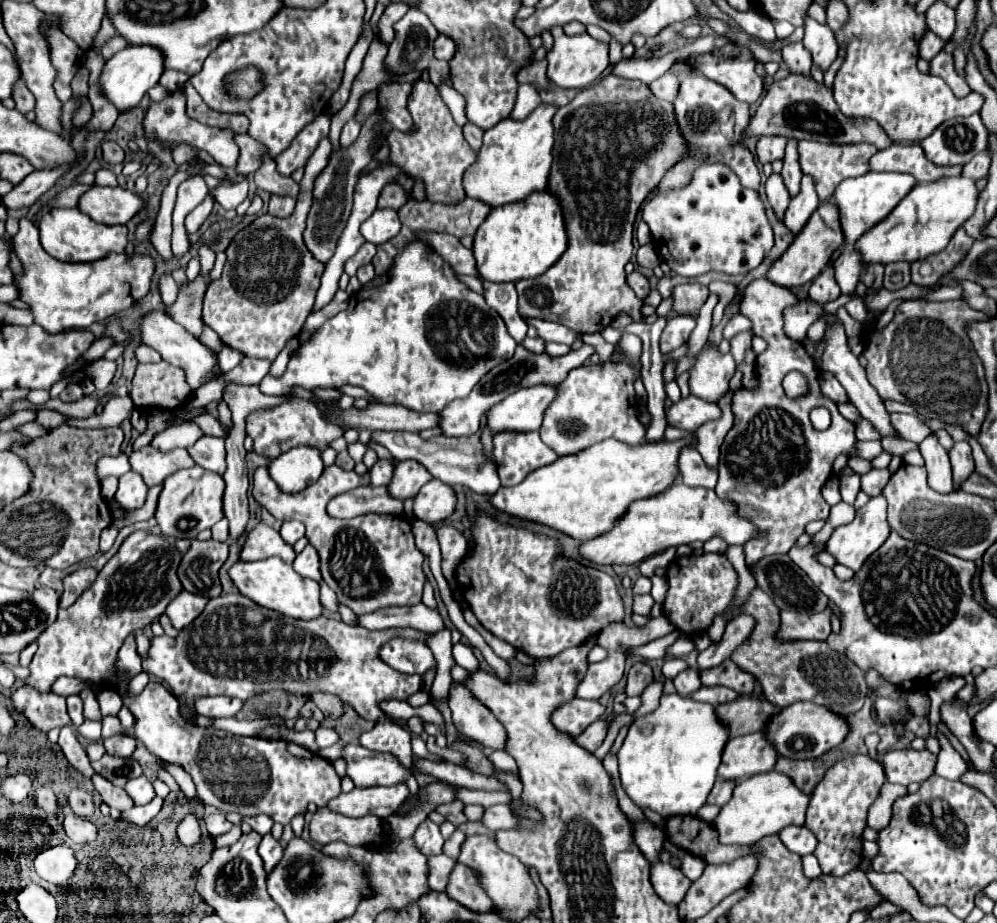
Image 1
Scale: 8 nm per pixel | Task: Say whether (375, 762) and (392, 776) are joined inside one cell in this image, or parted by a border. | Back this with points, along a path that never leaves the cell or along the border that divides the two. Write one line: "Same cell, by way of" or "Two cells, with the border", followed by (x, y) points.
Same cell, by way of (386, 766)

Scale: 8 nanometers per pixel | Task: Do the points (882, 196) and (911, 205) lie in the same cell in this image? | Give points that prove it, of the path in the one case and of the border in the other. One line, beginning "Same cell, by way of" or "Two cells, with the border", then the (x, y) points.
Two cells, with the border (852, 246), (859, 237), (863, 236), (863, 233), (872, 229), (878, 222), (883, 221), (918, 183)

